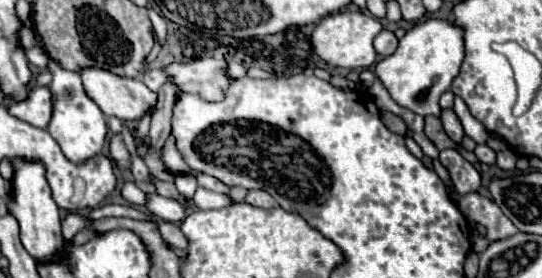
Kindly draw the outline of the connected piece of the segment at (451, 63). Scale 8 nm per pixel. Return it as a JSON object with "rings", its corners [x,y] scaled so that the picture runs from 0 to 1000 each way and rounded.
{"rings":[[[786,72],[764,86],[745,137],[738,137],[727,194],[697,216],[690,230],[690,266],[720,331],[723,360],[742,388],[753,388],[775,417],[812,417],[808,353],[815,331],[830,324],[838,273],[849,252],[856,209],[856,137],[852,108],[834,94],[827,72]]]}

